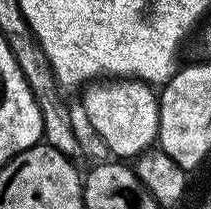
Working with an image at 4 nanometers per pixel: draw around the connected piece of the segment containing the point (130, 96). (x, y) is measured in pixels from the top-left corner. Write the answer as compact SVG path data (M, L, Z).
M110 79L90 91L86 98L81 98L80 103L87 109L95 138L99 142L102 140L114 152L111 154L115 158L137 159L157 142L160 127L159 94L145 81Z

